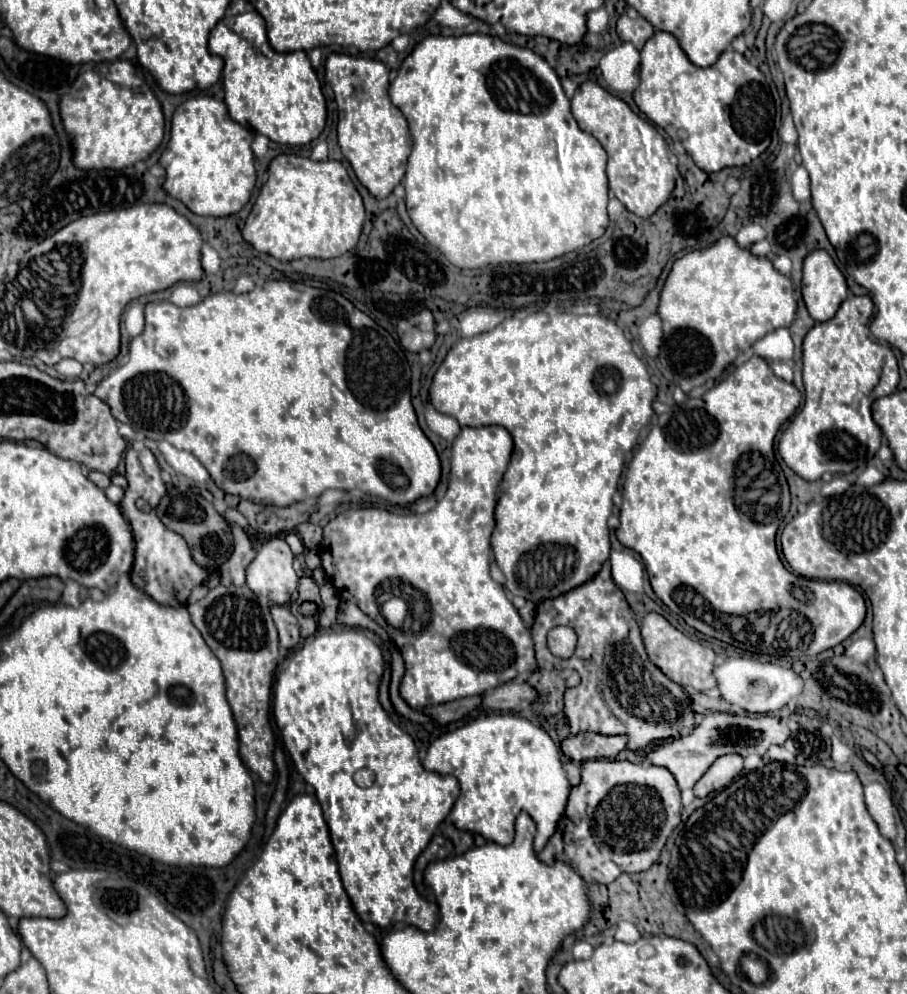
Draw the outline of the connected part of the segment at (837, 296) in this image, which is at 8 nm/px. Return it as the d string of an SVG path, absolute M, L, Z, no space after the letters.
M818 249L810 251L802 267L802 297L812 319L828 321L848 297L848 285L832 257Z

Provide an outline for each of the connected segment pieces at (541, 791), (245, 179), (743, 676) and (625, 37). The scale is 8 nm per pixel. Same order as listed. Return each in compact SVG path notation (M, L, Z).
M511 711L480 713L476 719L462 725L460 729L444 733L428 747L428 753L422 765L428 771L454 775L458 779L460 795L450 811L450 819L458 829L478 833L484 839L494 841L498 845L508 845L514 837L516 817L520 815L520 811L526 811L534 819L538 829L534 839L536 853L540 853L546 847L548 839L556 831L556 825L562 818L571 790L563 764L560 763L558 749L550 739L550 735L544 729L532 725L528 719Z
M192 97L176 107L172 115L172 129L170 141L160 157L160 165L164 167L164 183L162 189L172 195L174 199L182 201L192 213L196 215L210 215L210 217L226 217L238 213L250 199L250 193L256 183L256 169L254 169L254 155L250 149L252 131L244 129L236 121L228 117L228 109L224 101L216 101L212 97Z
M744 657L726 659L726 663L714 669L714 677L718 679L722 697L750 713L774 713L802 691L802 679L792 669L774 663L750 663L750 659Z
M620 15L616 23L616 33L622 41L632 43L636 49L642 49L644 43L652 37L654 27L644 19L644 17L630 17L630 15Z

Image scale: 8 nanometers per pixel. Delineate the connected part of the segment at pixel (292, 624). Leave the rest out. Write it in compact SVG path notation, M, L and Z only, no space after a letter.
M272 605L270 613L272 613L274 625L276 625L278 635L280 635L280 645L286 649L294 647L300 641L300 625L298 625L296 617L290 613L288 607L282 607L282 605L280 607Z

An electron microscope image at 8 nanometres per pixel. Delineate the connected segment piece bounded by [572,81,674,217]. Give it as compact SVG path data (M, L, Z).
M584 81L572 97L572 113L582 131L594 135L608 153L610 191L638 217L650 217L674 191L674 165L668 159L664 137L638 117L620 97L608 93L594 81Z

